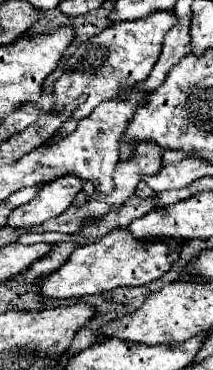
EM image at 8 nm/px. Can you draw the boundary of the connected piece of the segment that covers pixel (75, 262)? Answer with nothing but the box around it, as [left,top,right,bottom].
[38,230,180,300]

